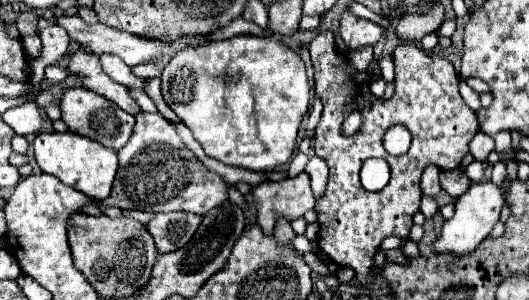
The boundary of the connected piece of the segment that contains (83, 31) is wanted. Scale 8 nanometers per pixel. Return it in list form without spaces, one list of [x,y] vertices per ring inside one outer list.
[[[61,16],[57,18],[57,26],[65,28],[65,32],[69,34],[71,40],[75,40],[81,48],[87,48],[89,52],[101,56],[101,54],[115,54],[119,56],[127,66],[135,66],[135,64],[143,64],[149,60],[155,60],[161,52],[167,50],[167,46],[171,46],[171,42],[163,42],[163,40],[147,40],[141,36],[133,36],[127,32],[119,32],[119,30],[111,30],[105,24],[85,24],[79,16]]]

